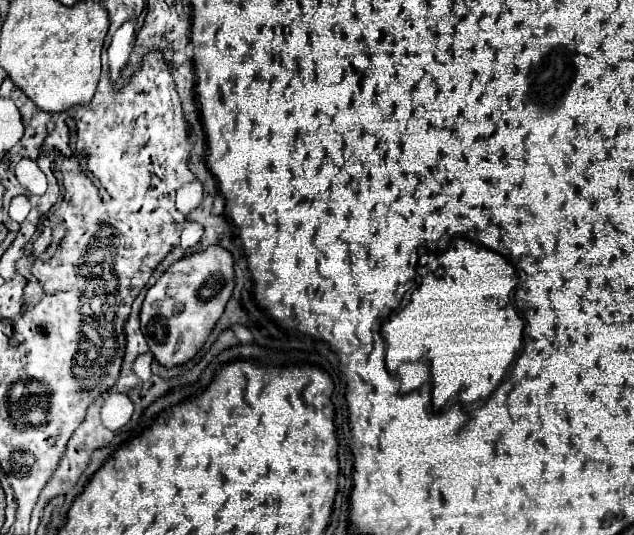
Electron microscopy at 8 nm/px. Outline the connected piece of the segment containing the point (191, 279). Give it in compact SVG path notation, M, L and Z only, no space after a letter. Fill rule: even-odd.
M220 244L176 260L148 290L140 312L142 332L154 358L162 366L176 366L190 360L222 316L234 286L234 258Z

